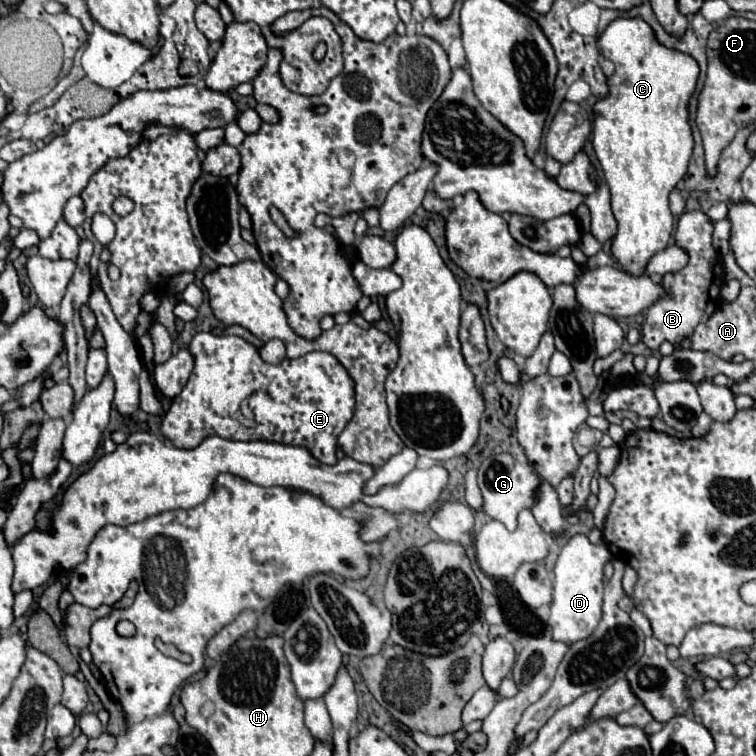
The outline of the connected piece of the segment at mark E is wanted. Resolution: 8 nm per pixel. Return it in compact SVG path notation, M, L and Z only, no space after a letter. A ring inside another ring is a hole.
M197 333L189 343L189 351L195 359L193 373L183 387L183 391L171 401L171 407L163 419L163 435L179 449L195 449L205 437L217 435L231 441L275 441L285 445L305 447L317 461L325 465L337 463L335 449L337 437L343 427L351 421L355 409L355 385L347 375L345 367L331 355L323 351L313 351L297 359L283 359L279 365L269 365L259 357L257 347L249 345L245 339L235 335L213 335ZM247 399L253 411L253 421L243 417L241 403Z

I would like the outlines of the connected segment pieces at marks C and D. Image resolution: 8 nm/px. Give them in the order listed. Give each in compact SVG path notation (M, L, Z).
M617 17L615 21L611 21L599 37L599 51L615 65L615 73L607 77L609 95L593 105L591 139L595 155L603 169L603 179L611 189L613 215L619 223L611 251L623 271L631 275L642 275L648 260L655 253L666 249L673 239L673 213L669 209L669 193L685 175L695 145L689 123L689 101L697 87L699 67L691 55L673 51L659 43L649 23L641 17Z
M573 535L561 549L555 563L555 589L551 601L549 623L553 627L553 639L575 643L593 633L601 619L603 603L603 567L611 559L611 551L605 543L593 545L587 535Z

